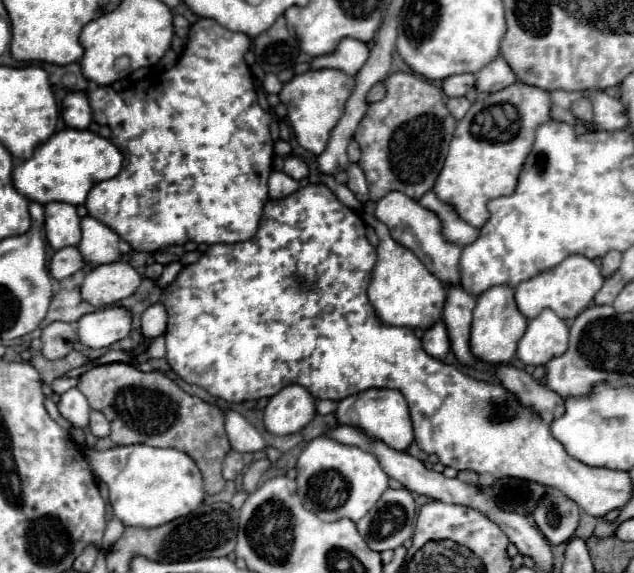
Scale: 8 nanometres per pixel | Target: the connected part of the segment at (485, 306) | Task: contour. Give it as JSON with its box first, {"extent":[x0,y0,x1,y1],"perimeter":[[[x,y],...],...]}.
{"extent":[471,285,527,365],"perimeter":[[[495,285],[477,297],[471,325],[471,353],[477,361],[499,365],[509,363],[515,357],[515,349],[527,329],[527,317],[515,309],[515,291],[509,285]]]}

